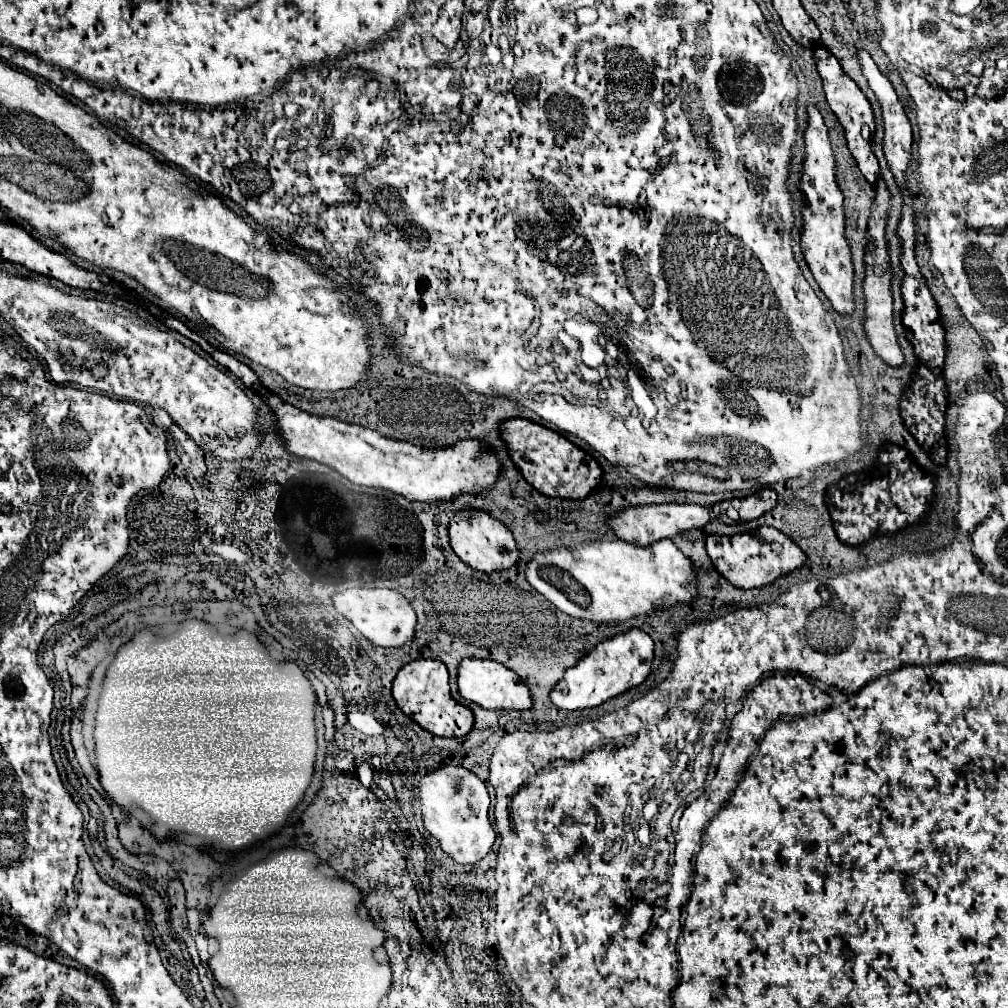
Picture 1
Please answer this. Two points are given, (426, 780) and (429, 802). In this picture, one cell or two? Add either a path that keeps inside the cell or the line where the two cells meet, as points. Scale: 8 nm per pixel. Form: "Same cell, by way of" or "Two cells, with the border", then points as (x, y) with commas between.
Same cell, by way of (430, 791)

